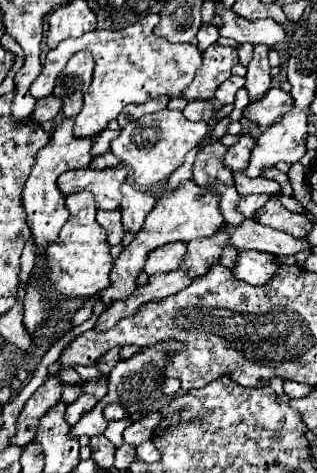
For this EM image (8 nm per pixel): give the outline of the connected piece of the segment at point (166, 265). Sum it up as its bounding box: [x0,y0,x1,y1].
[146,243,186,275]

